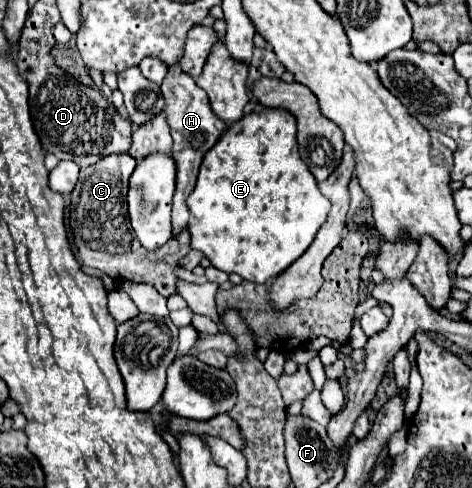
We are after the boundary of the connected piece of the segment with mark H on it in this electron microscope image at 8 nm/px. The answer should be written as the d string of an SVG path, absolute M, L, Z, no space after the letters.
M179 66L169 68L169 72L161 84L161 92L163 92L165 104L167 104L165 118L171 128L171 136L173 136L171 158L175 158L175 166L177 166L177 190L173 196L173 238L177 238L181 234L181 230L187 228L189 208L187 208L185 200L189 198L189 194L195 188L201 160L203 160L205 152L217 142L217 138L223 134L223 130L227 126L213 114L207 94L195 84L195 80L189 74L179 70Z

